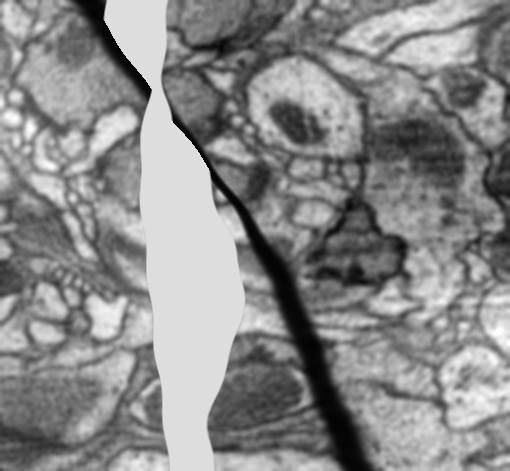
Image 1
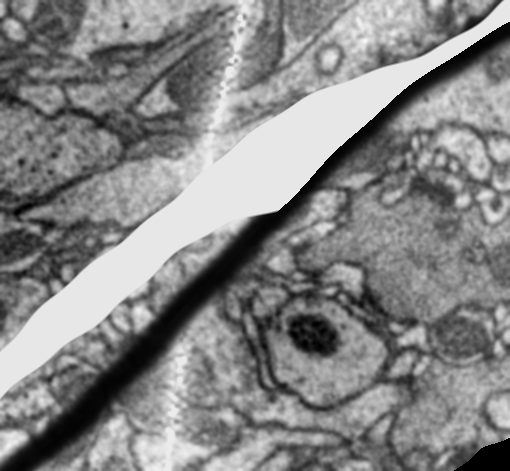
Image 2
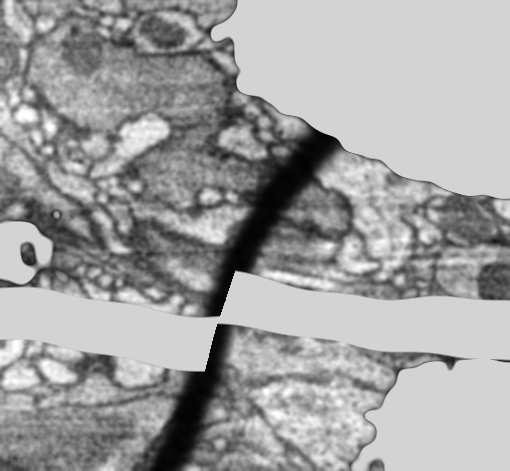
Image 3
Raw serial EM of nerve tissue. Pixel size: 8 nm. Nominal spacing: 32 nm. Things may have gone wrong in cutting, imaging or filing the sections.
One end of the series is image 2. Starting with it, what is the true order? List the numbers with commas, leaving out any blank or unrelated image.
2, 3, 1

